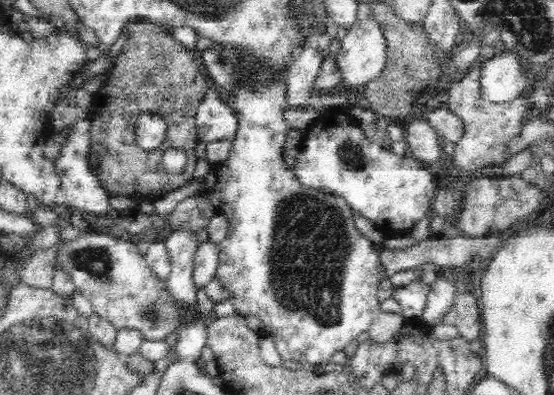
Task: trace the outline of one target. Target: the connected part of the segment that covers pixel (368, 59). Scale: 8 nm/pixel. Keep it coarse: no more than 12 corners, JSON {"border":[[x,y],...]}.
{"border":[[376,17],[356,21],[336,59],[342,83],[366,87],[386,65]]}

